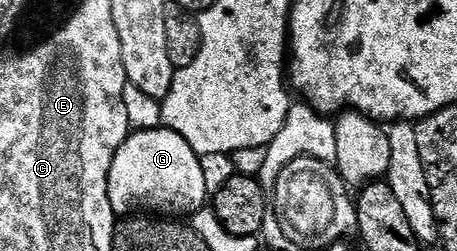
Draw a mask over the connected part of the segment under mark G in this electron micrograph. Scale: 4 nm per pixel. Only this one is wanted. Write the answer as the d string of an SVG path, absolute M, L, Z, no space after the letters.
M156 127L146 132L134 131L121 143L121 149L111 162L109 201L114 213L164 214L169 218L185 218L188 212L197 212L204 204L206 207L210 188L205 181L202 157L170 128Z

